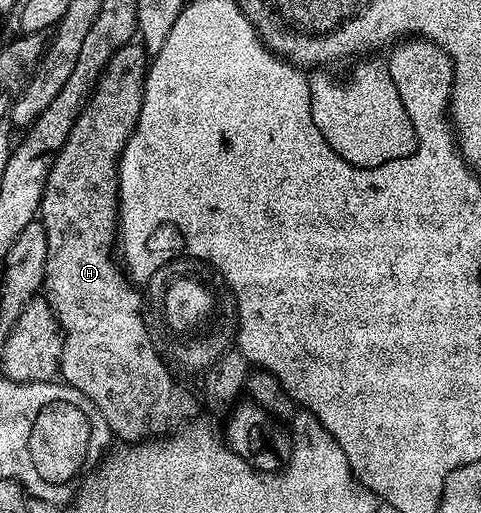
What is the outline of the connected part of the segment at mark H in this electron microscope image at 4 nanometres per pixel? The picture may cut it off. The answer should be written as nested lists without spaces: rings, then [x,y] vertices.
[[[139,41],[121,45],[121,49],[109,57],[85,109],[81,109],[73,121],[65,145],[61,145],[51,160],[38,213],[49,241],[41,291],[61,332],[58,374],[62,382],[93,401],[101,417],[105,417],[112,436],[127,445],[163,437],[184,426],[189,395],[188,388],[179,382],[172,368],[166,367],[162,357],[154,352],[152,332],[147,331],[147,323],[143,320],[145,308],[139,300],[139,292],[117,262],[117,251],[115,255],[119,226],[119,158],[141,113],[148,66],[149,56]]]

